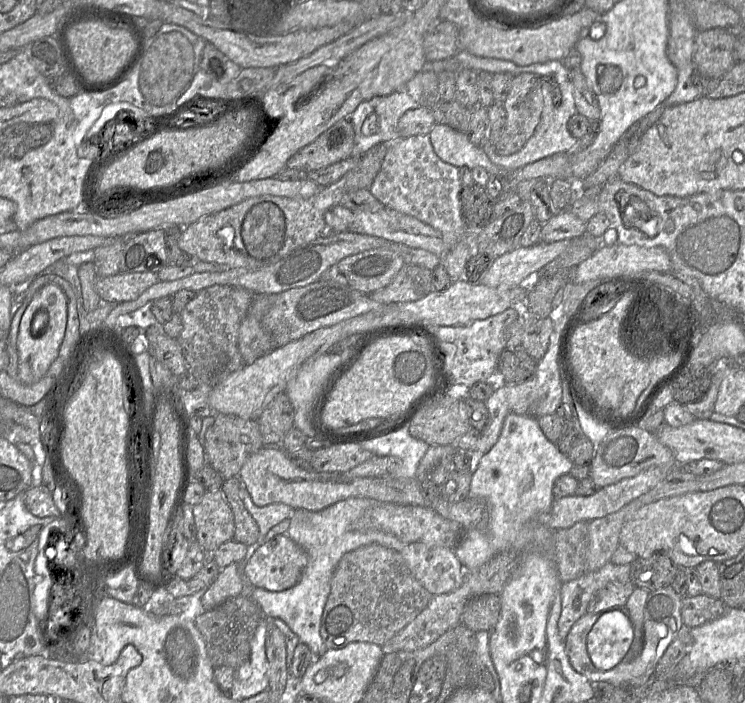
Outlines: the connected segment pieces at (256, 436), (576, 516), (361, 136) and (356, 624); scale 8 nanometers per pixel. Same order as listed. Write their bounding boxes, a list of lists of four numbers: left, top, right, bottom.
[[203,414,265,480],[539,467,669,530],[349,91,418,156],[320,544,432,649]]

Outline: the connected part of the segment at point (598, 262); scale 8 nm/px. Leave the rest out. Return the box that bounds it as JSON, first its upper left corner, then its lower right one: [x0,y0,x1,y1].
[571,243,672,283]

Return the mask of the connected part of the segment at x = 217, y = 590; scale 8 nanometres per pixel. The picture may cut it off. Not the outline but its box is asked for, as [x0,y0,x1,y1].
[202,559,245,613]

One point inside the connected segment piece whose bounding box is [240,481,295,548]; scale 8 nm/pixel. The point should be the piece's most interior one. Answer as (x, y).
(268, 516)

